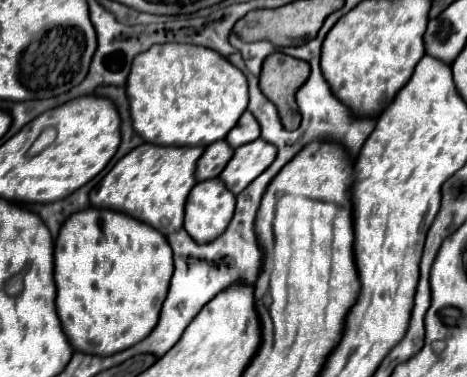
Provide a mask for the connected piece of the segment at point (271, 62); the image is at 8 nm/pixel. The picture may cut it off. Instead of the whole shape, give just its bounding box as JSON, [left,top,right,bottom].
[259,51,309,129]

